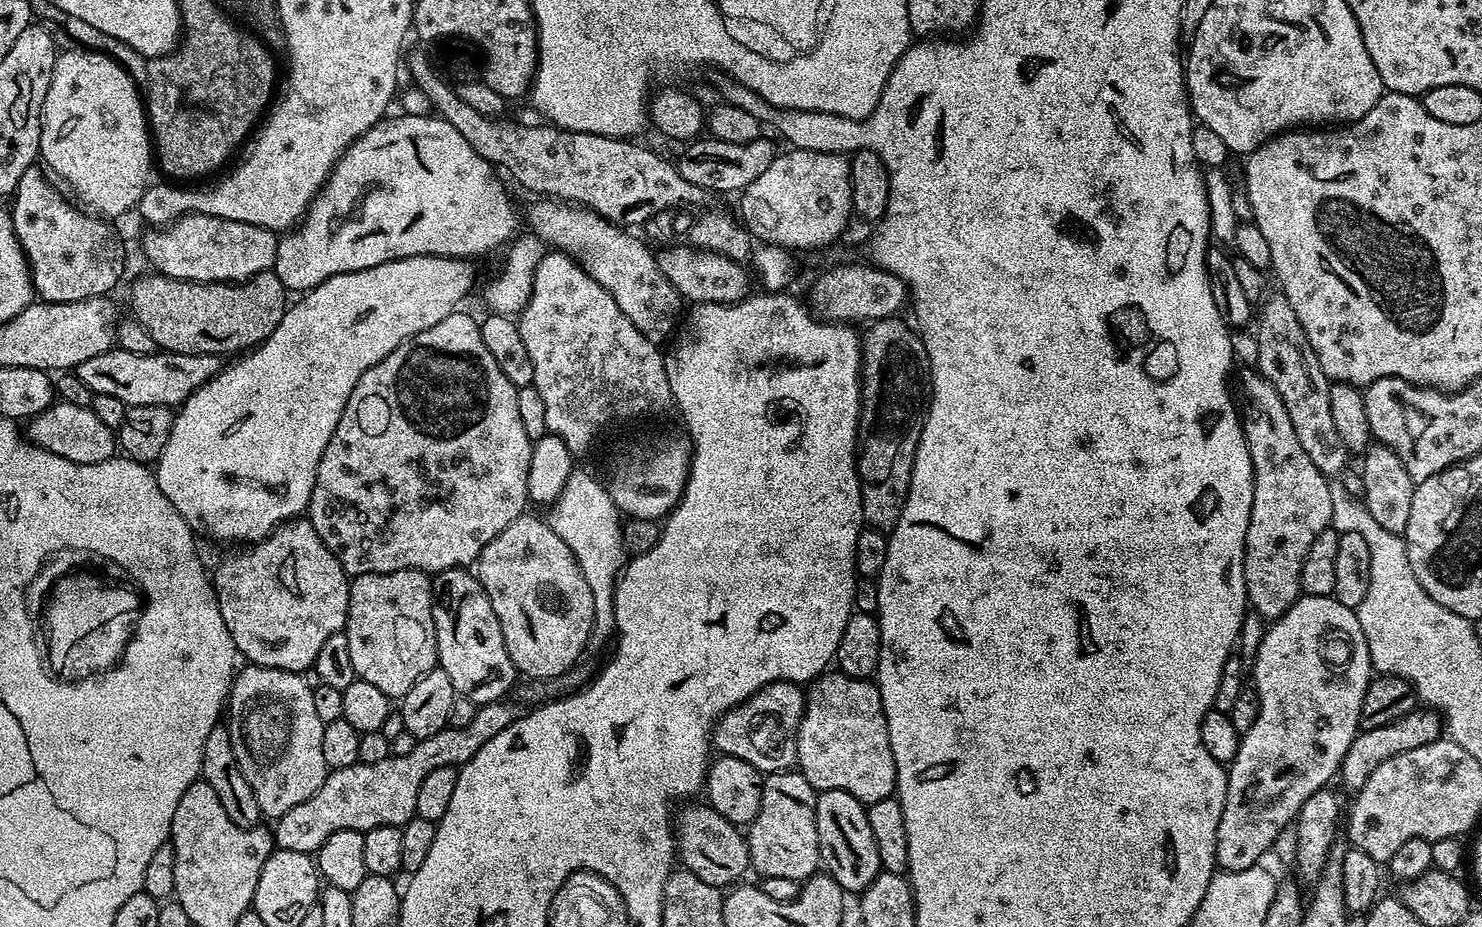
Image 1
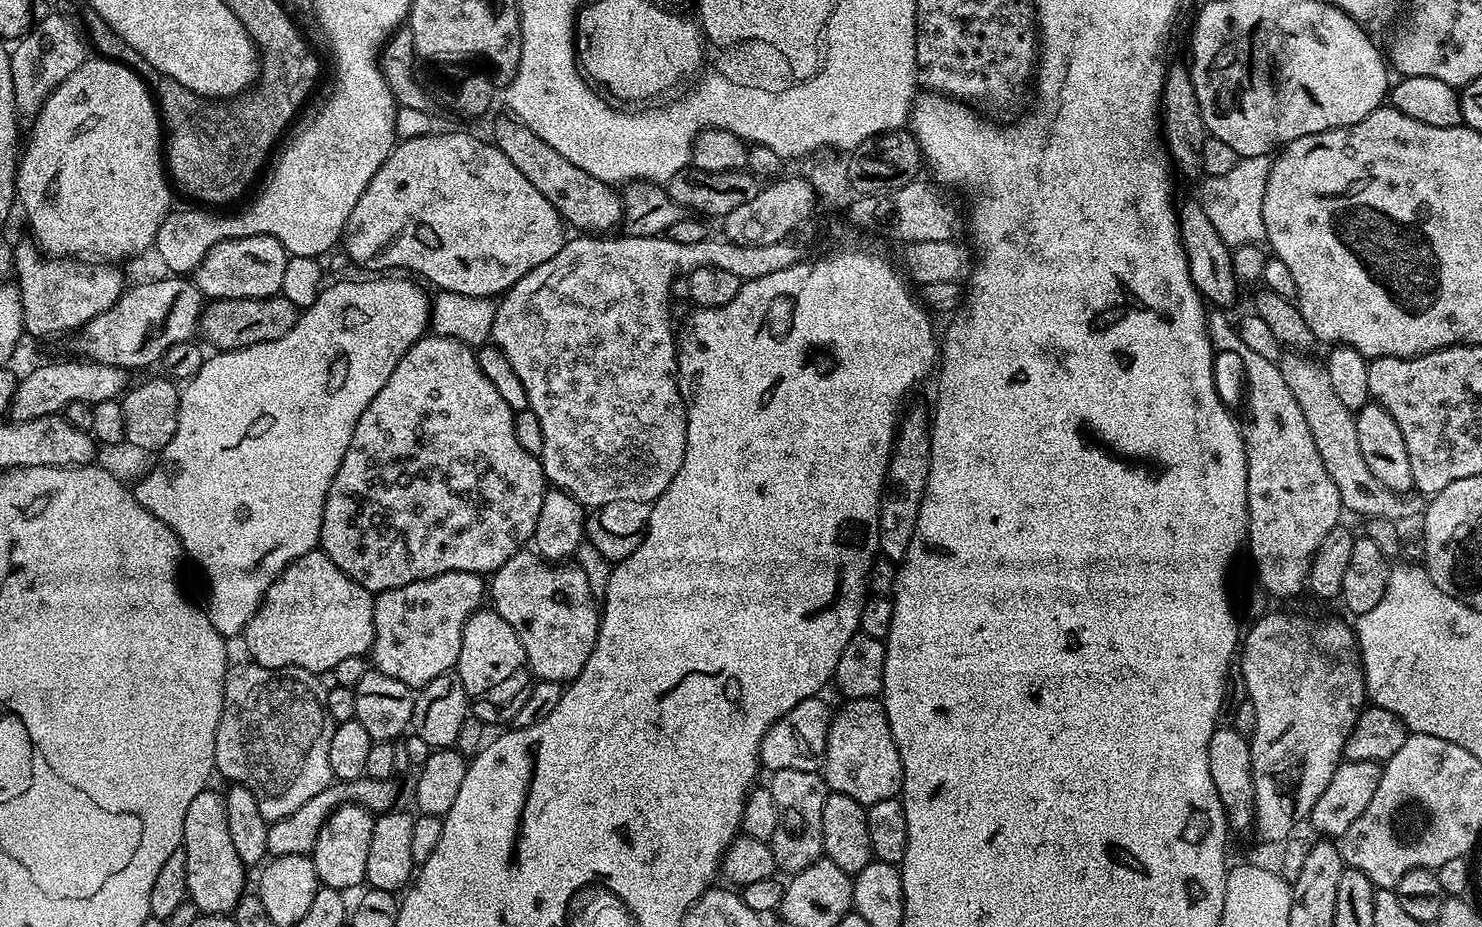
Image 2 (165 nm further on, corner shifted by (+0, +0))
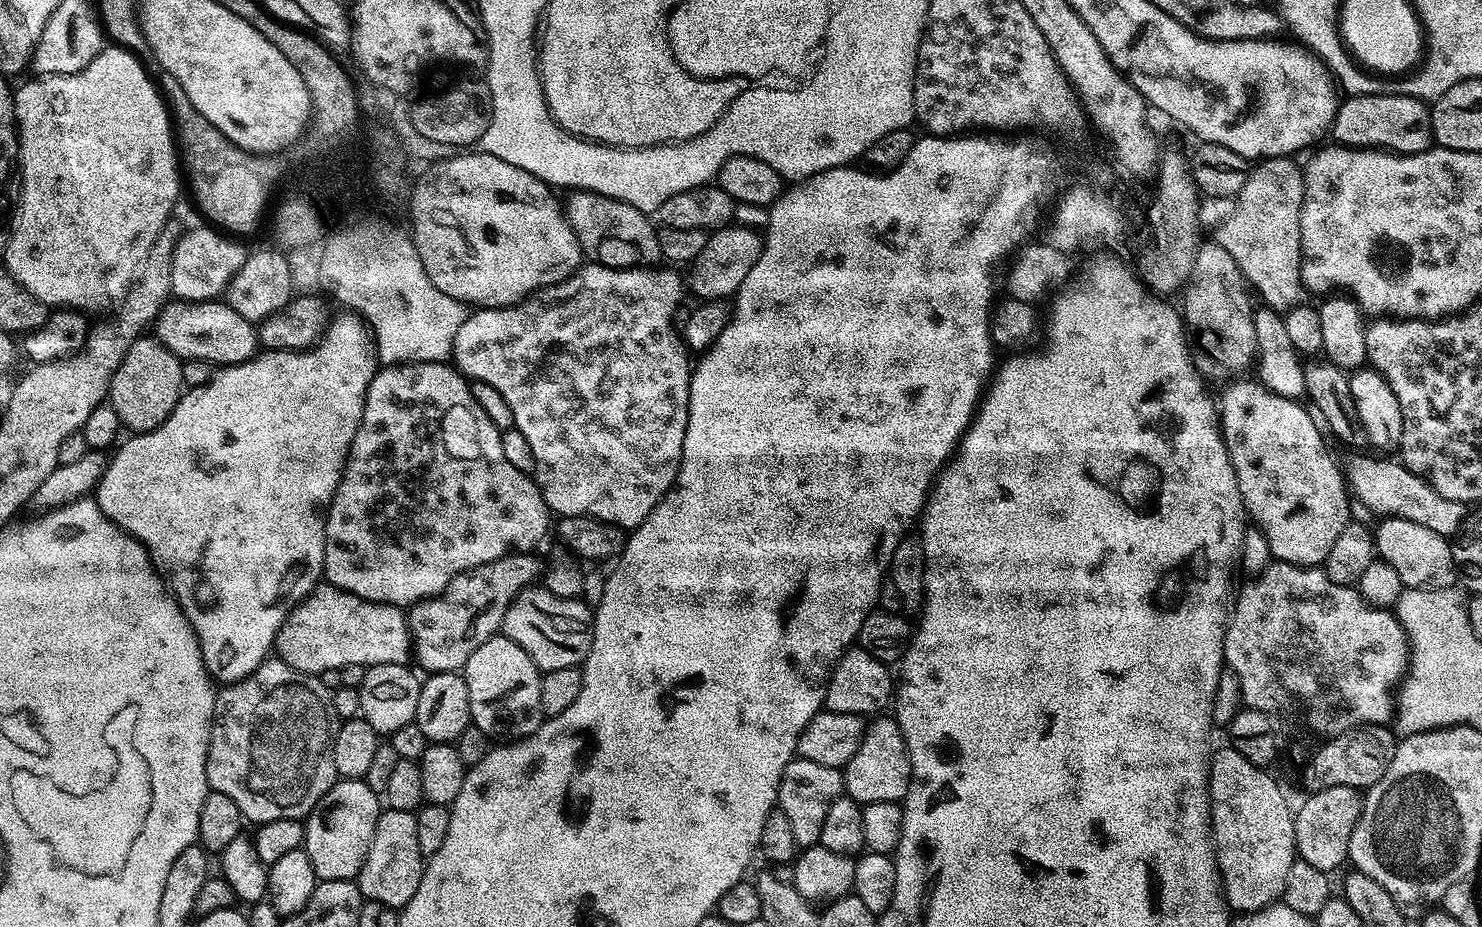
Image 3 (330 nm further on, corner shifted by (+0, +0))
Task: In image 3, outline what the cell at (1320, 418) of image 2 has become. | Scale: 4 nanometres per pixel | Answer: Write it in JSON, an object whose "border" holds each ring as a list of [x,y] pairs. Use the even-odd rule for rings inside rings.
{"border":[[[1356,452],[1342,460],[1344,483],[1348,485],[1349,493],[1355,499],[1357,496],[1370,511],[1377,512],[1380,518],[1408,519],[1434,530],[1436,534],[1447,538],[1455,537],[1466,518],[1465,505],[1439,496],[1421,476],[1409,472],[1403,463],[1395,459],[1388,460],[1392,458],[1380,459],[1384,460],[1375,460],[1372,456]]]}

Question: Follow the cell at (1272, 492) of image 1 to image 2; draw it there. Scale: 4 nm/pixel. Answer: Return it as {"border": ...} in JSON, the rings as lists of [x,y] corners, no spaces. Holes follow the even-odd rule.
{"border":[[[1228,344],[1227,355],[1232,358],[1240,359],[1240,364],[1244,367],[1244,380],[1248,383],[1248,397],[1244,400],[1244,420],[1242,416],[1242,431],[1244,433],[1244,449],[1246,450],[1246,466],[1248,467],[1248,477],[1246,478],[1246,490],[1248,491],[1248,539],[1246,541],[1247,551],[1252,551],[1252,564],[1256,567],[1255,579],[1261,584],[1268,593],[1269,597],[1276,596],[1296,596],[1300,591],[1305,591],[1308,583],[1308,571],[1312,565],[1312,555],[1322,546],[1322,538],[1334,530],[1334,526],[1341,523],[1342,505],[1338,486],[1326,474],[1326,466],[1322,466],[1322,458],[1318,454],[1318,446],[1314,446],[1314,438],[1310,438],[1310,426],[1306,426],[1306,418],[1302,415],[1302,410],[1298,407],[1298,402],[1294,399],[1294,394],[1290,394],[1290,386],[1286,386],[1286,378],[1282,378],[1277,361],[1261,358],[1259,354],[1254,354],[1250,346],[1240,348],[1240,344]]]}

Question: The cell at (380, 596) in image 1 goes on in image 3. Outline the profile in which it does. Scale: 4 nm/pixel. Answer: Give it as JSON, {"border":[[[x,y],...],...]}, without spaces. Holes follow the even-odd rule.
{"border":[[[518,552],[498,558],[494,562],[486,562],[482,566],[474,566],[465,572],[459,572],[440,595],[432,596],[429,600],[420,600],[407,609],[410,648],[414,653],[414,660],[425,668],[425,673],[460,672],[470,658],[470,654],[474,654],[474,650],[478,650],[482,642],[486,642],[503,629],[510,602],[514,602],[514,598],[522,589],[535,585],[541,575],[542,564],[540,566],[534,557],[535,555],[527,552]]]}

